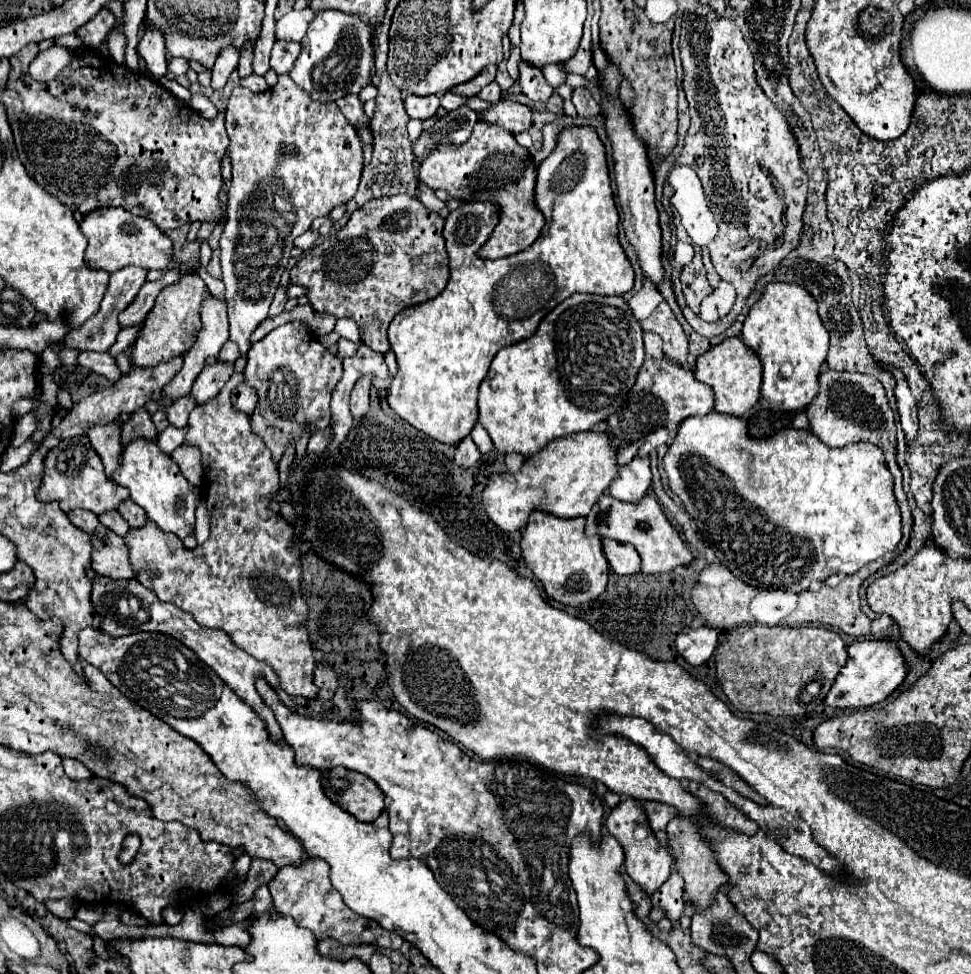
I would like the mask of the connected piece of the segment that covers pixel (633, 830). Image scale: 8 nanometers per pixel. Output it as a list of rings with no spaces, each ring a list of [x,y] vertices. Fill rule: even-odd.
[[[625,798],[617,804],[617,808],[611,810],[611,814],[605,818],[605,828],[609,830],[611,836],[615,836],[619,840],[619,844],[625,850],[625,870],[627,874],[641,886],[645,888],[645,892],[653,894],[671,874],[671,866],[673,866],[673,858],[667,852],[665,846],[661,846],[649,826],[647,814],[641,806],[639,800],[633,798]]]

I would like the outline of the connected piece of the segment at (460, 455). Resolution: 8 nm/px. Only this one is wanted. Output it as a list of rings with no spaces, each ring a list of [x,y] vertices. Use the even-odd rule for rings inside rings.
[[[471,436],[463,438],[459,444],[457,444],[457,450],[455,450],[455,464],[461,466],[461,468],[469,468],[473,466],[477,460],[479,460],[479,450],[477,446],[473,444]]]

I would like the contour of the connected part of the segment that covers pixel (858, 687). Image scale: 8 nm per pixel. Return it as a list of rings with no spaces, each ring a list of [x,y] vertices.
[[[863,640],[847,646],[847,664],[835,678],[831,690],[825,696],[825,704],[831,708],[867,708],[883,702],[907,674],[905,660],[897,646],[887,640]]]

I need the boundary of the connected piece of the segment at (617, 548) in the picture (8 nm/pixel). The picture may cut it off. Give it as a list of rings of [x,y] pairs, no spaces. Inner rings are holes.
[[[603,538],[603,540],[601,540],[601,546],[603,546],[605,558],[607,558],[607,562],[609,562],[609,568],[611,568],[613,572],[617,572],[617,574],[621,574],[621,576],[639,572],[641,560],[639,560],[639,556],[637,556],[637,550],[635,550],[631,544]]]

